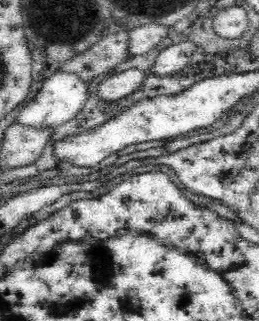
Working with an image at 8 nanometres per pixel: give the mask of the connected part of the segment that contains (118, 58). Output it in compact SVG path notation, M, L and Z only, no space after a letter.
M127 31L109 33L103 36L91 48L63 62L63 72L71 72L86 83L93 77L107 72L115 65L121 64L129 54L129 35Z

